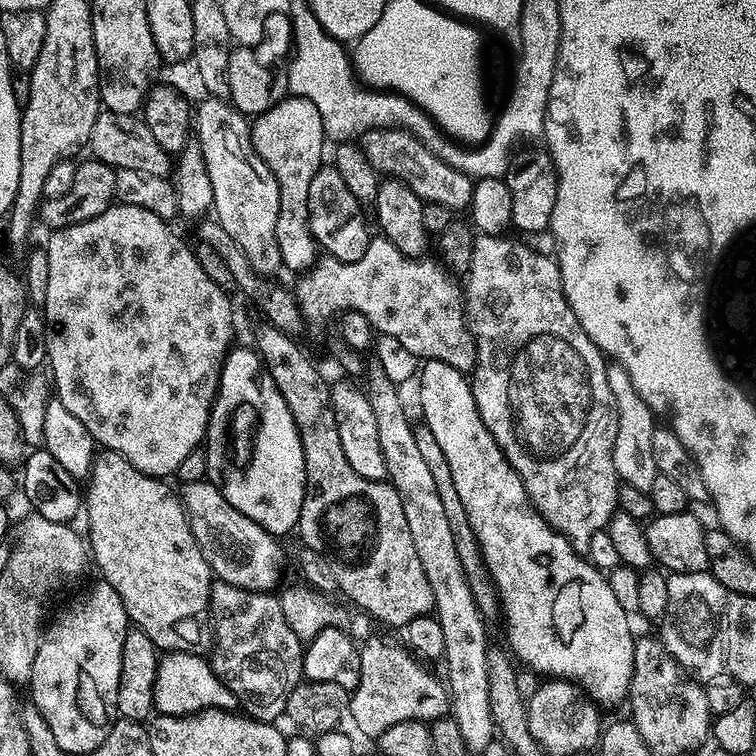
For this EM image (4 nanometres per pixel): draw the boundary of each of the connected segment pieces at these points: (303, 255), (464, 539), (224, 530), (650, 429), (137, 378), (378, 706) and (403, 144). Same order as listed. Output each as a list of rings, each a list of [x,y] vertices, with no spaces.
[[[285,95],[270,110],[255,117],[250,124],[252,145],[264,162],[270,166],[278,182],[278,250],[280,263],[286,269],[303,274],[316,263],[318,245],[308,231],[308,203],[310,182],[322,167],[326,137],[322,126],[322,114],[318,114],[314,102],[301,96]]]
[[[417,427],[415,434],[418,451],[422,454],[422,462],[426,462],[426,467],[429,468],[430,475],[434,478],[434,486],[438,486],[438,498],[446,510],[446,519],[450,525],[450,531],[454,534],[454,546],[462,562],[462,574],[466,574],[470,594],[474,594],[474,606],[478,606],[480,617],[486,622],[499,621],[502,616],[500,595],[494,578],[486,566],[486,558],[482,554],[478,534],[474,534],[474,526],[470,526],[470,518],[466,518],[466,506],[462,506],[462,498],[458,498],[458,490],[454,490],[454,477],[450,474],[450,465],[446,463],[446,454],[442,454],[442,446],[438,446],[438,441],[434,438],[434,434],[430,434],[428,427]]]
[[[203,479],[185,484],[182,488],[182,499],[184,509],[188,511],[194,540],[198,542],[213,577],[219,583],[238,586],[251,592],[272,592],[281,583],[281,541],[262,526],[258,526],[258,522],[246,518],[242,510],[234,510],[234,506],[226,502],[215,483]]]
[[[608,364],[606,382],[610,382],[610,394],[614,394],[618,414],[618,434],[614,434],[614,470],[623,483],[648,492],[650,486],[654,486],[654,478],[658,475],[654,449],[650,443],[654,438],[654,430],[658,427],[657,417],[651,406],[640,397],[638,390],[634,390],[634,382],[630,382],[630,374],[626,374],[623,364]]]
[[[116,202],[113,203],[112,207],[94,218],[71,224],[65,228],[55,229],[51,233],[52,237],[49,238],[48,244],[46,243],[48,261],[50,262],[50,278],[46,282],[46,298],[42,305],[44,321],[46,322],[46,346],[48,347],[46,364],[49,369],[52,367],[50,380],[54,385],[55,399],[60,400],[62,406],[66,406],[66,410],[70,410],[70,414],[74,414],[74,418],[78,418],[78,422],[82,422],[82,426],[86,426],[86,430],[92,436],[93,441],[101,449],[122,454],[122,458],[126,458],[126,462],[130,462],[135,468],[146,473],[147,476],[159,476],[161,478],[171,477],[178,470],[178,466],[182,466],[182,458],[186,458],[186,454],[190,454],[190,450],[199,448],[205,443],[208,435],[208,419],[212,416],[212,404],[216,401],[216,392],[220,389],[220,371],[234,344],[234,341],[232,341],[232,304],[228,301],[229,293],[218,287],[214,282],[210,282],[206,270],[202,270],[202,266],[198,262],[193,245],[188,245],[172,227],[173,225],[169,221],[158,218],[158,214],[150,214],[150,210],[142,210],[142,206],[130,206]]]
[[[372,636],[365,644],[359,645],[359,650],[361,677],[358,678],[356,688],[351,691],[349,708],[363,733],[378,738],[390,730],[390,726],[398,726],[398,722],[431,722],[449,715],[450,697],[441,677],[427,672],[424,669],[427,667],[403,643],[391,644],[380,636]]]
[[[399,127],[369,128],[359,137],[358,143],[366,156],[370,158],[370,166],[374,166],[377,173],[408,184],[410,190],[414,190],[414,194],[418,194],[418,198],[425,204],[438,202],[453,210],[467,209],[471,205],[473,177],[467,176],[462,170],[455,169],[442,158],[432,154],[407,129]]]

